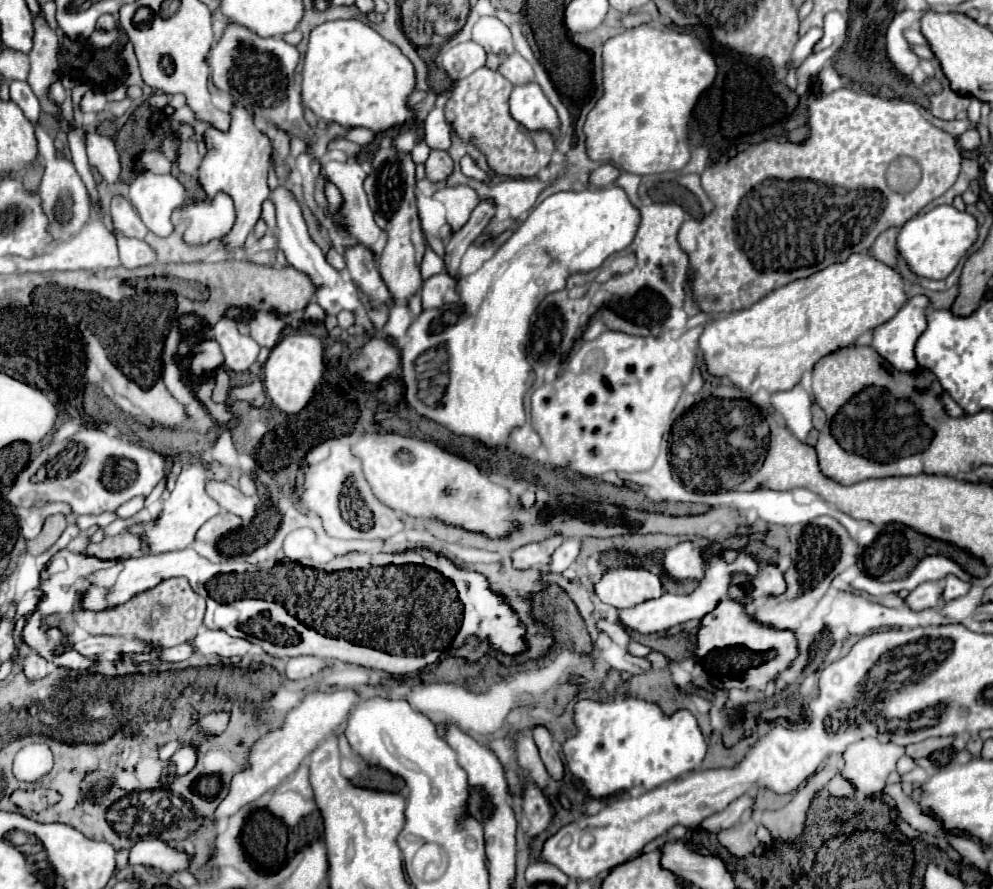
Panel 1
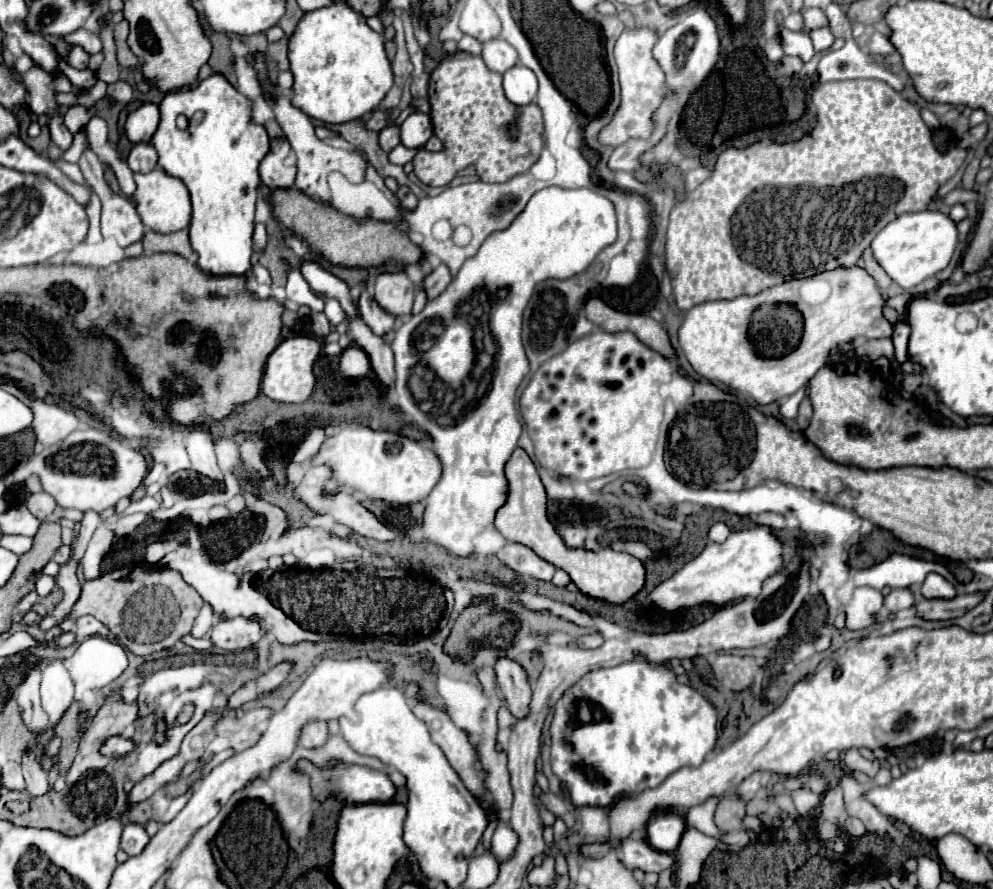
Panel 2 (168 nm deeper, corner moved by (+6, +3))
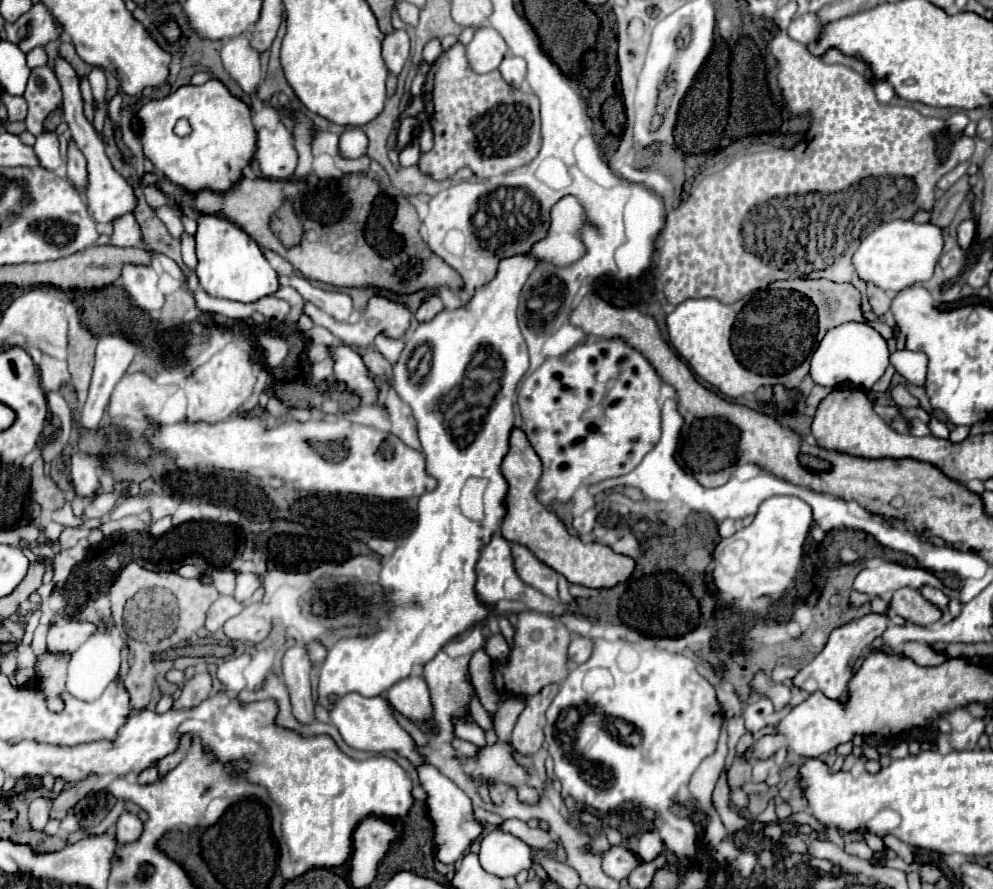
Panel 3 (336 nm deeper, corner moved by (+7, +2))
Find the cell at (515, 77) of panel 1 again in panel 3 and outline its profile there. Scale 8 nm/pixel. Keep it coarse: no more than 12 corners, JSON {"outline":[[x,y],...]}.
{"outline":[[491,27],[475,29],[465,45],[469,67],[489,73],[507,53],[503,37]]}

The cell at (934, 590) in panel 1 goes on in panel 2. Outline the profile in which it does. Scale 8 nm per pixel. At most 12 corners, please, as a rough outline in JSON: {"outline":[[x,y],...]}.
{"outline":[[910,588],[892,590],[884,598],[890,612],[908,610],[916,596]]}

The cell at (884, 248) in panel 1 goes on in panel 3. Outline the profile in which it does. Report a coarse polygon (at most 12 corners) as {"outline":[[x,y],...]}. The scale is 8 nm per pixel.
{"outline":[[867,285],[867,299],[877,317],[891,307],[891,295]]}

